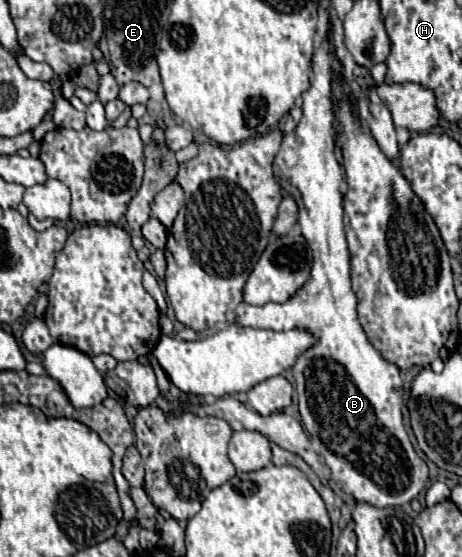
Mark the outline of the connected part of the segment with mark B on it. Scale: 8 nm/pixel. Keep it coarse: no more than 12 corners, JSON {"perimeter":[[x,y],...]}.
{"perimeter":[[331,36],[273,172],[311,274],[241,326],[307,330],[299,412],[331,480],[377,508],[429,478],[399,368],[351,290]]}

